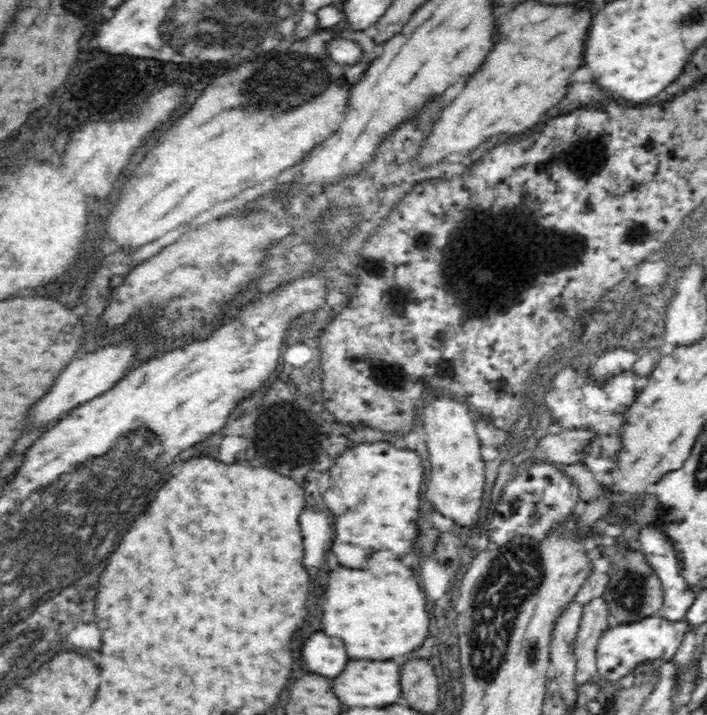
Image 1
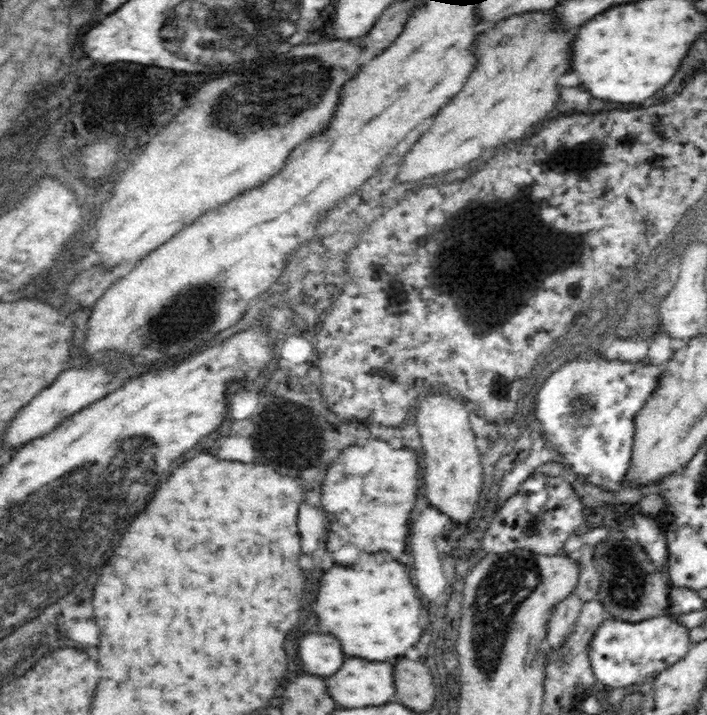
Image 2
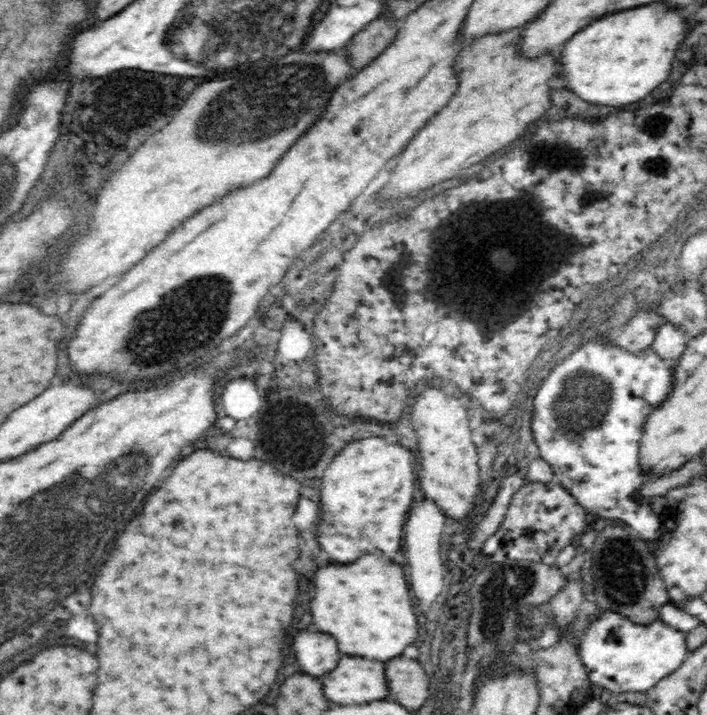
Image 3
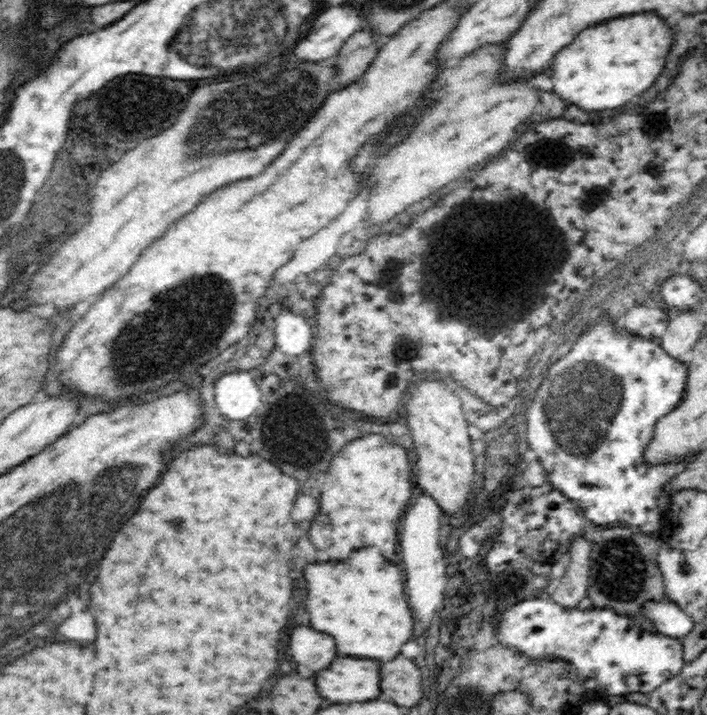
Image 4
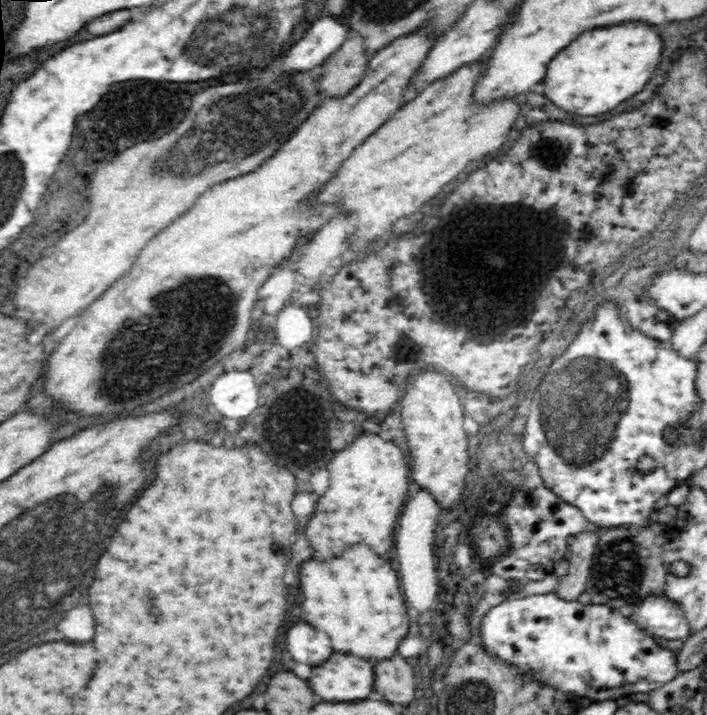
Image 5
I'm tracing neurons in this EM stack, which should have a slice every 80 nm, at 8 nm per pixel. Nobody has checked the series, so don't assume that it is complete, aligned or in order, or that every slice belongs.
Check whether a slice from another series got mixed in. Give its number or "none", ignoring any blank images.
none

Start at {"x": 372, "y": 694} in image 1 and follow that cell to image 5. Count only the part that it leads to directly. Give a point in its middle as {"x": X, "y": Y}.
{"x": 347, "y": 678}

